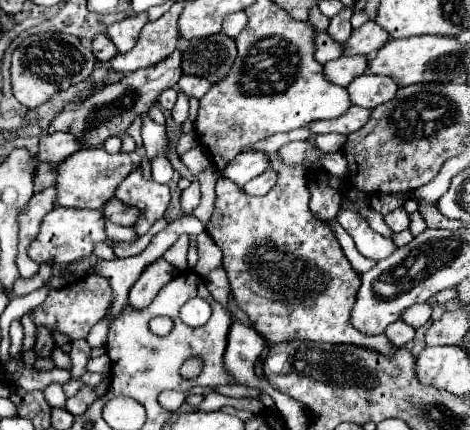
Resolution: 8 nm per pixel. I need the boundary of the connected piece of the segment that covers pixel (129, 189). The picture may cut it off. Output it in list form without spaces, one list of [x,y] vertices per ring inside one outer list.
[[[132,171],[128,179],[124,179],[118,189],[116,197],[126,205],[134,205],[140,209],[140,217],[134,225],[138,235],[144,235],[154,221],[158,221],[170,203],[170,187],[160,185],[156,181],[144,181],[138,171]]]

